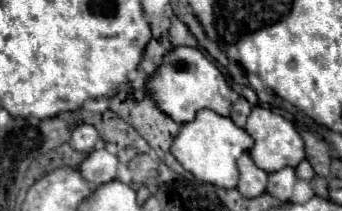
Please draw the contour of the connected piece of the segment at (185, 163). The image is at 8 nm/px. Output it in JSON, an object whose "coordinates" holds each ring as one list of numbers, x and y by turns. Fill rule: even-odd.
{"coordinates":[[200,110,192,122,180,128,170,150,174,158,182,164,182,168,192,172,198,180,214,184,218,188,236,188,238,184,236,160,242,152,250,150,252,144,254,140,246,134,246,130,232,124,230,118,218,116,212,110]]}

